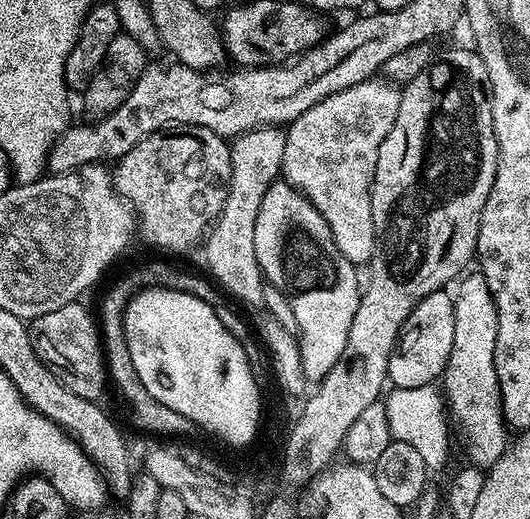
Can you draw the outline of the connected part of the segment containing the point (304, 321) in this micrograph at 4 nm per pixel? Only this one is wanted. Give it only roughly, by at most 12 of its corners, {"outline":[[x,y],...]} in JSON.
{"outline":[[282,179],[257,211],[266,284],[296,315],[303,370],[341,359],[361,277]]}

